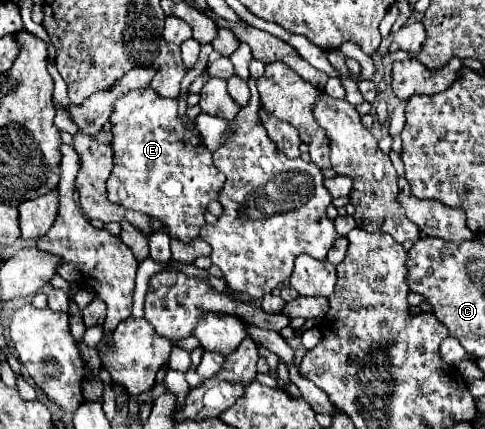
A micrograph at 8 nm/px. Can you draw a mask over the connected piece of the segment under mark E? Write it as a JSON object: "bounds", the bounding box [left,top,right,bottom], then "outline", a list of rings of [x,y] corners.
{"bounds":[106,86,226,244],"outline":[[[148,86],[116,100],[110,124],[114,170],[106,182],[108,200],[160,220],[172,240],[190,244],[206,224],[204,212],[208,202],[218,196],[226,180],[214,166],[212,152],[204,148],[196,122],[178,118],[178,102],[158,96]]]}

